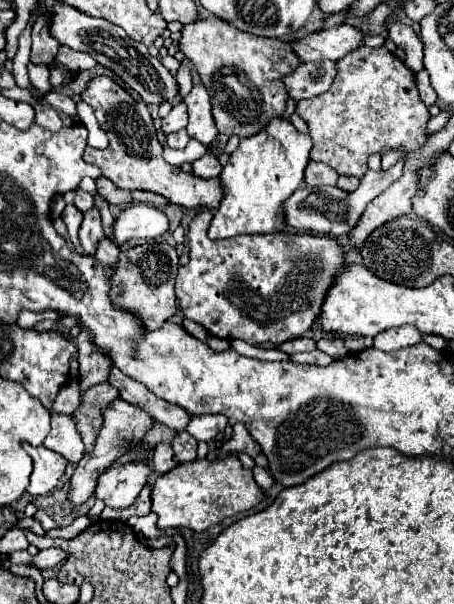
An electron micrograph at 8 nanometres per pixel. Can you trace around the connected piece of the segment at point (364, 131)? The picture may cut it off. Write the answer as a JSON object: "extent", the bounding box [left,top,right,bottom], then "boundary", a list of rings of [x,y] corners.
{"extent":[298,47,430,179],"boundary":[[[358,47],[344,59],[340,59],[336,63],[336,69],[338,73],[334,77],[334,83],[324,95],[298,103],[298,115],[308,123],[310,137],[314,141],[310,159],[330,165],[340,175],[354,175],[362,179],[364,173],[368,171],[366,161],[372,153],[384,153],[384,149],[398,145],[404,145],[406,151],[412,151],[418,149],[418,145],[428,139],[428,135],[424,133],[430,119],[428,109],[418,97],[412,71],[394,53],[390,53],[384,47],[378,49]]]}

